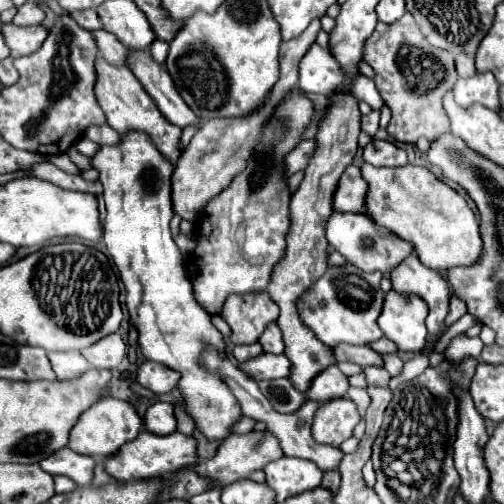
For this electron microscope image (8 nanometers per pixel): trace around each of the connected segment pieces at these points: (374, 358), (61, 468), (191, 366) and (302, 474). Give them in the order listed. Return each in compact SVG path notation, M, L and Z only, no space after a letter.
M340 344L340 348L334 348L334 356L338 362L344 360L344 362L358 364L362 370L368 366L376 366L376 368L384 366L382 354L378 354L370 346L350 346L350 344L344 346L344 344Z
M68 446L60 448L58 452L50 454L48 458L44 458L40 462L42 470L46 470L48 474L62 474L72 478L78 486L88 486L94 478L94 458L92 456L84 456L78 454L74 450L70 450Z
M142 132L122 136L118 146L102 146L92 158L92 166L100 172L100 182L104 186L104 244L126 288L126 308L130 324L138 332L140 350L146 360L160 362L180 372L176 388L182 394L186 414L206 440L222 442L242 418L242 408L222 376L208 372L208 368L198 362L202 352L210 346L224 358L226 346L222 334L210 322L210 316L196 304L184 270L184 258L172 240L170 220L174 208L170 178L174 166Z
M282 456L270 462L266 468L266 484L274 490L276 502L284 502L290 496L314 490L320 486L322 472L306 460L296 460Z

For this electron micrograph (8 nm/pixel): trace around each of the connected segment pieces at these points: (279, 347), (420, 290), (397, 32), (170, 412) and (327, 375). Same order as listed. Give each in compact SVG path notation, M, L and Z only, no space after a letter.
M270 324L258 342L262 344L262 350L268 354L282 354L284 352L284 342L280 336L280 328L276 328L276 324Z
M414 254L408 256L408 260L404 260L404 264L400 264L400 268L394 268L390 278L392 278L392 286L398 292L416 294L428 304L428 308L430 308L430 314L426 318L428 338L426 338L426 346L422 352L432 354L436 342L440 340L442 332L446 330L444 320L448 316L448 304L450 304L448 282L440 276L440 272L426 268Z
M408 12L392 24L378 22L364 44L364 60L374 68L376 88L384 104L392 110L392 122L386 128L392 138L414 144L420 136L426 136L432 142L450 132L450 120L442 106L442 98L458 80L454 54L428 44Z
M156 402L146 410L144 426L148 432L156 434L168 434L176 430L176 418L174 418L174 406L168 402Z
M328 366L324 372L320 372L320 376L316 376L316 382L312 380L312 388L308 388L308 398L328 402L344 398L348 388L348 376L344 376L336 366Z

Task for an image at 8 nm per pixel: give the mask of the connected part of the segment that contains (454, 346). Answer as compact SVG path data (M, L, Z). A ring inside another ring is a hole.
M464 334L452 338L450 346L446 348L446 358L452 360L452 362L460 362L464 356L474 356L474 358L480 358L480 352L482 352L482 340L480 338L468 338Z

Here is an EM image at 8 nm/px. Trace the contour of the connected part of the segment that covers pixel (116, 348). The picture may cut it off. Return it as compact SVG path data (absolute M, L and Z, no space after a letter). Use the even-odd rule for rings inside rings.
M118 332L110 334L110 336L104 336L96 344L92 344L92 346L88 346L88 348L82 350L84 358L94 368L108 368L108 370L118 368L118 364L124 358L124 352L126 352L126 346L124 346L122 336Z

